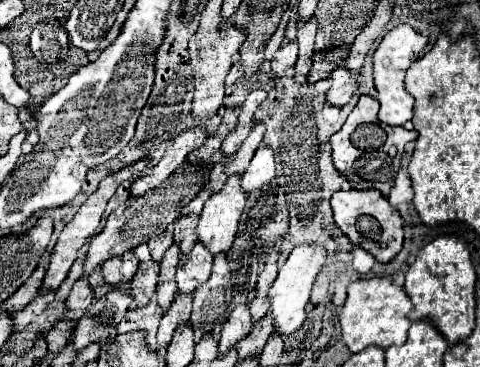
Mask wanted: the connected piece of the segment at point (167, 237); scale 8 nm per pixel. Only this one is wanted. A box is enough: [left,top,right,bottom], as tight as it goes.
[148,231,174,263]

